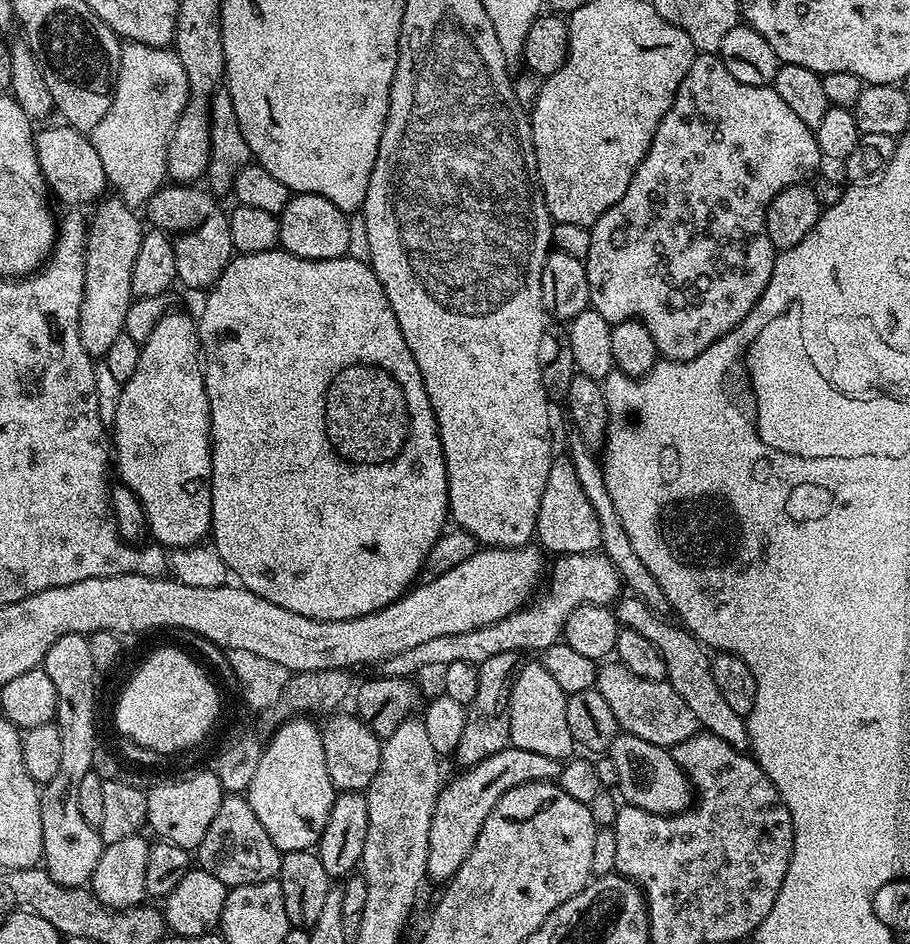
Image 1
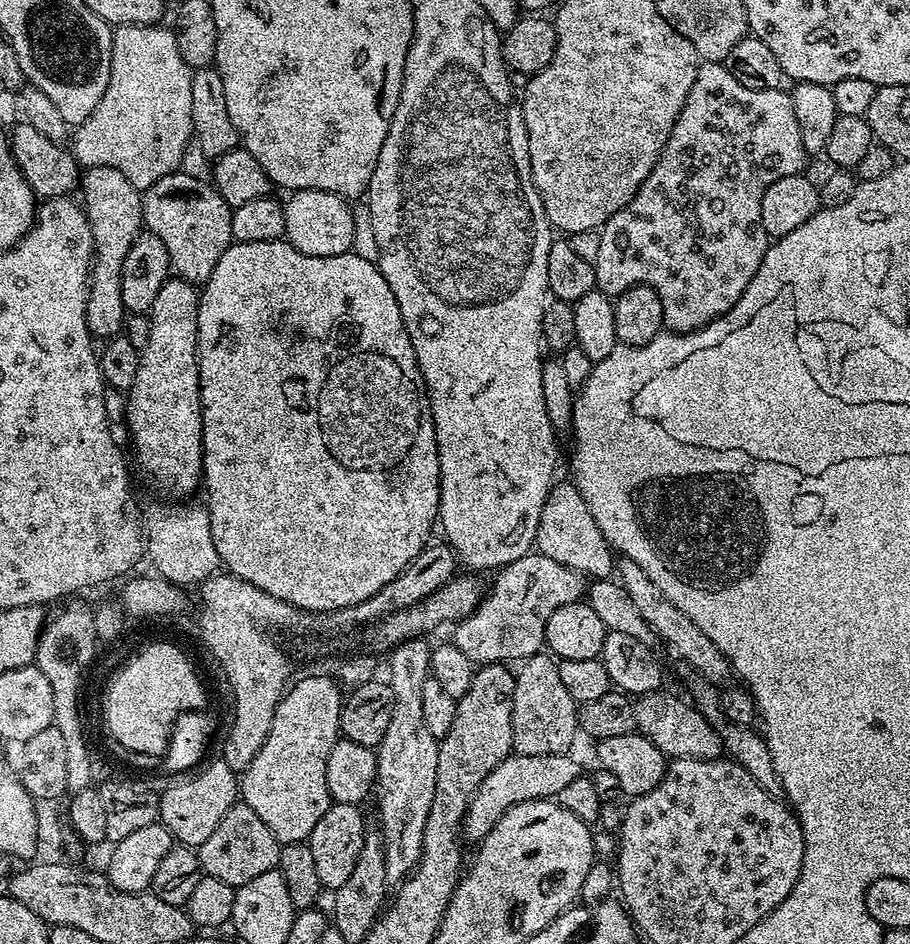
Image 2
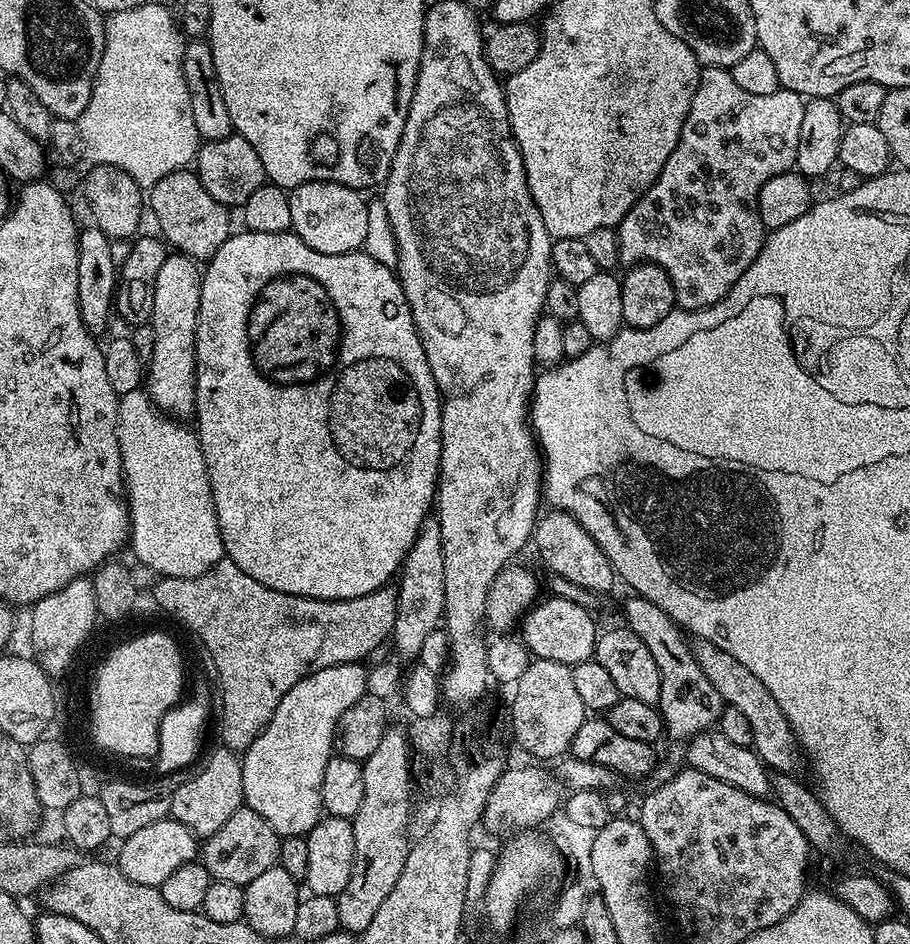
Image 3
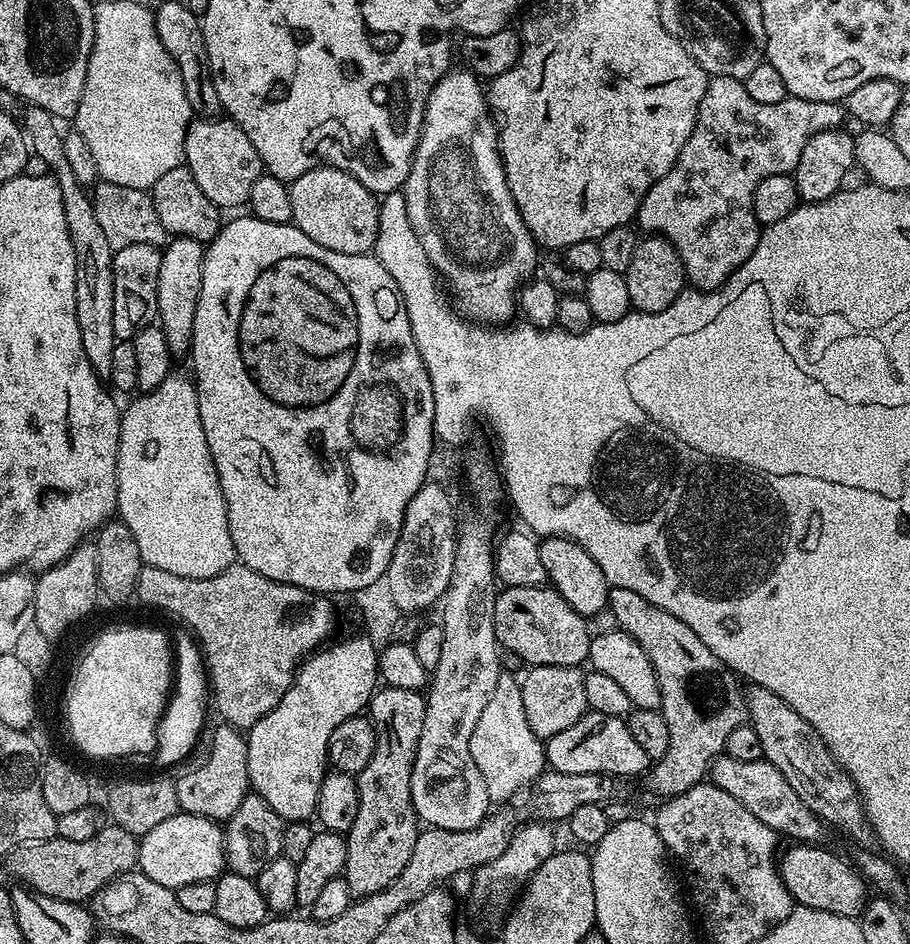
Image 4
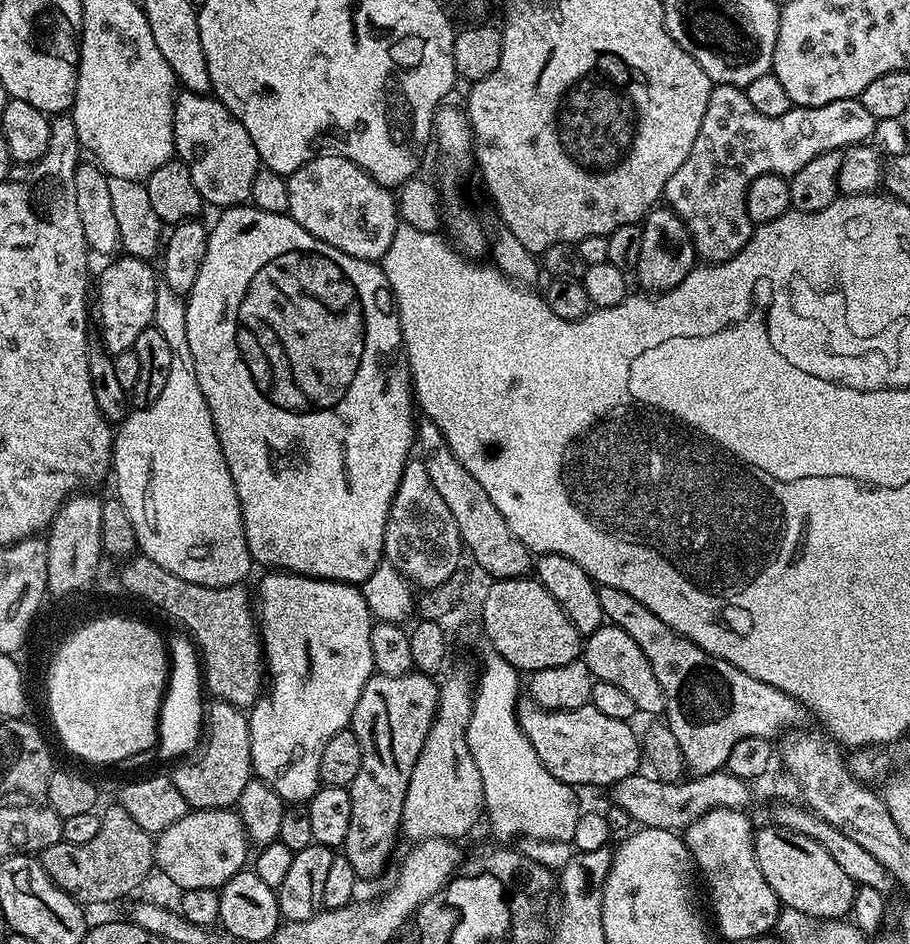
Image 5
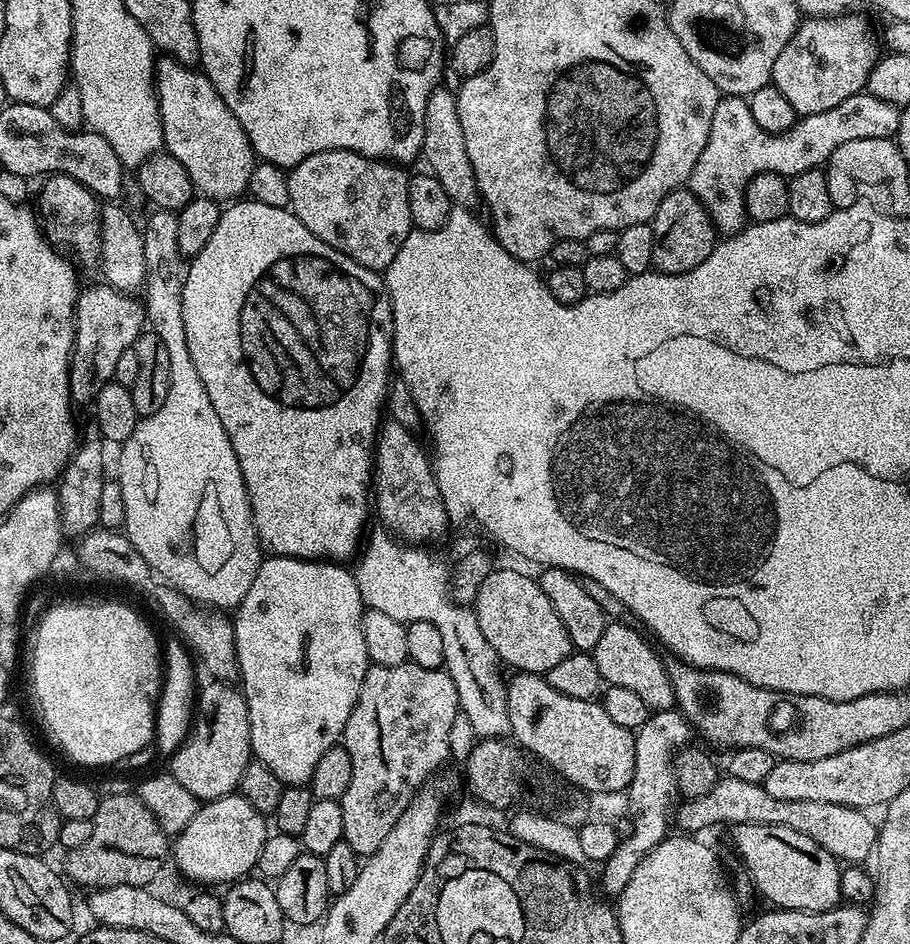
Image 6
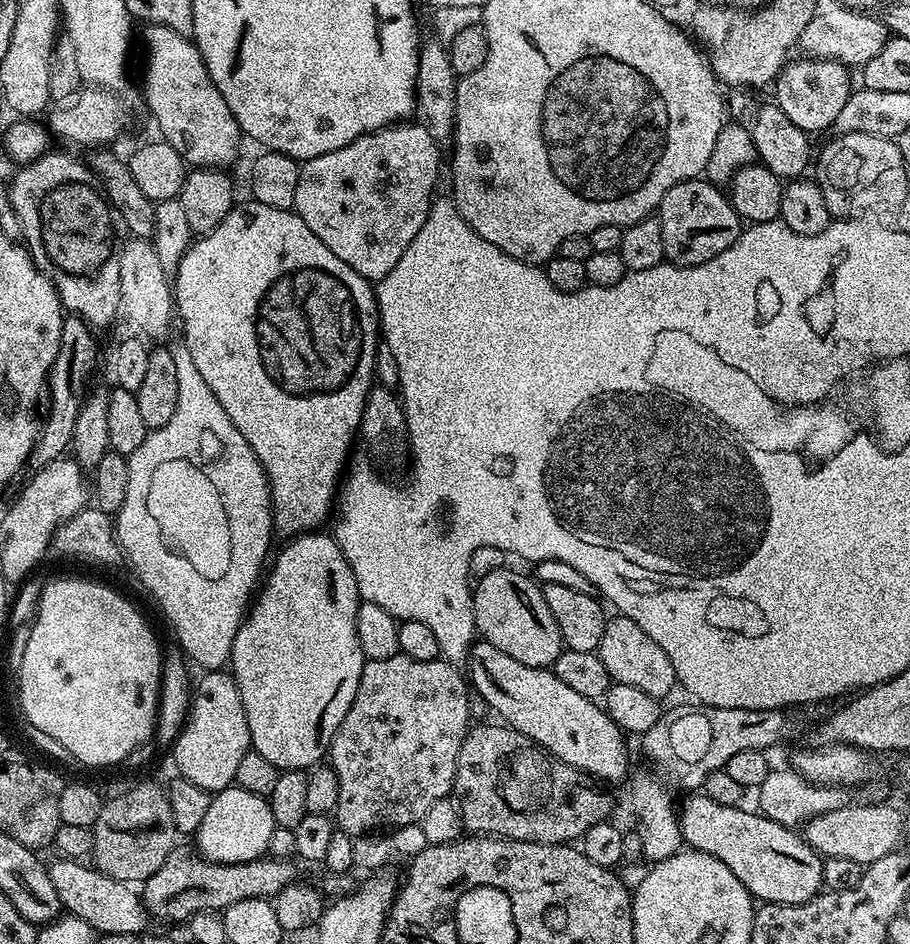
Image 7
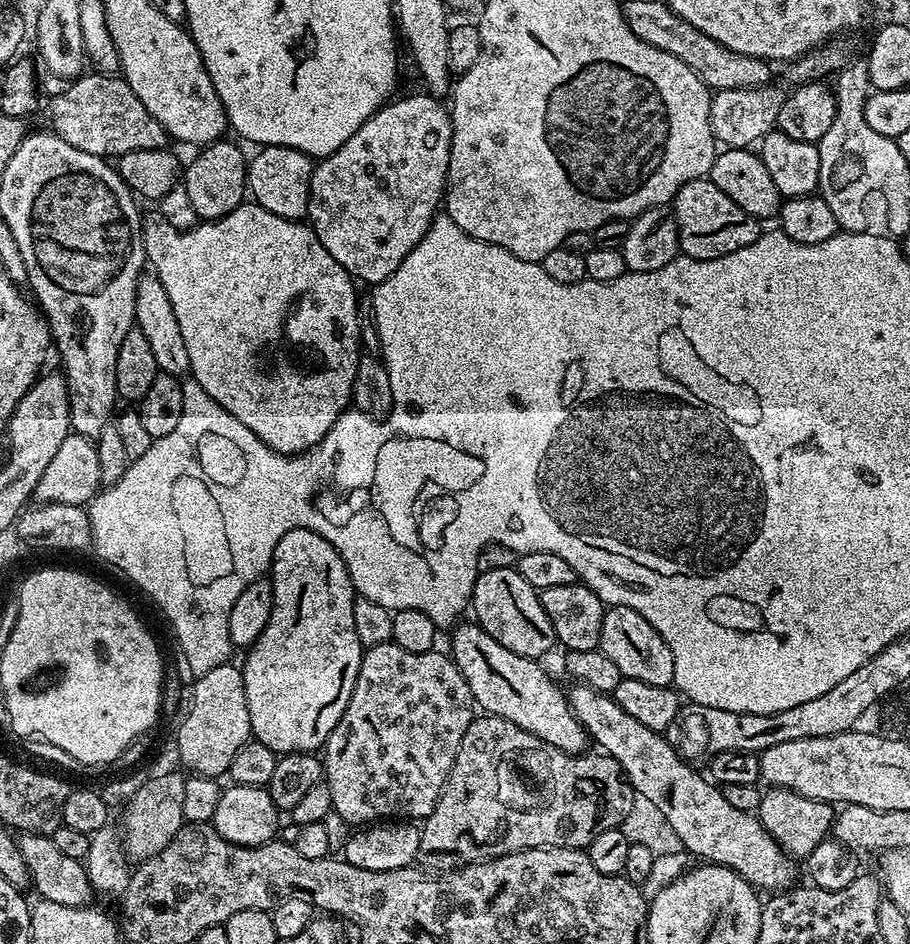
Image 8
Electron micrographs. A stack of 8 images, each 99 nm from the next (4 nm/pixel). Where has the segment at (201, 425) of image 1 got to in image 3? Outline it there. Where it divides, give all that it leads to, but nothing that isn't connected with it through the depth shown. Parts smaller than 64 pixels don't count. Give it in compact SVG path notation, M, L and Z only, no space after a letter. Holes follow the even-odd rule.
M179 254L167 256L158 269L158 278L154 278L154 310L150 321L154 330L154 354L146 361L146 391L161 411L178 418L191 417L196 407L196 327L201 279L201 265L189 256Z

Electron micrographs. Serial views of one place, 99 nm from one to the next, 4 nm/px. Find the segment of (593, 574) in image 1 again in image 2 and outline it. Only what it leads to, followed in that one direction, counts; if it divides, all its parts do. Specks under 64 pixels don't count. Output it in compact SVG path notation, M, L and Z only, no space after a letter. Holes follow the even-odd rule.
M538 551L528 552L522 558L504 565L495 573L492 589L487 589L476 611L459 621L450 636L450 642L470 658L474 665L523 662L537 655L545 647L546 622L554 610L583 601L586 580L581 573Z

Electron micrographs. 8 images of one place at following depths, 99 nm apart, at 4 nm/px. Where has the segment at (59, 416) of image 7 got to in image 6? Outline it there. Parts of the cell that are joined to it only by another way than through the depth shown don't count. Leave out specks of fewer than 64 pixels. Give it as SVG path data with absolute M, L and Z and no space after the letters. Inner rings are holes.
M106 282L92 284L76 298L76 337L72 347L72 402L73 405L95 405L98 390L113 383L114 366L118 358L135 345L146 328L144 305L135 295L119 292Z

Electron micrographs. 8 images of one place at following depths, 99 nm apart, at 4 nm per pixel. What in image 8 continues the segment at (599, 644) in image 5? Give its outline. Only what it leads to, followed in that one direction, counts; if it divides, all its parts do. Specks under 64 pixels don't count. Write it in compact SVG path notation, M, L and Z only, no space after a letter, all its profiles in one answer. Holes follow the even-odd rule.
M617 604L605 607L604 617L602 618L602 638L600 639L600 651L618 666L621 677L625 680L637 680L646 682L649 686L669 686L674 678L674 654L670 646L638 614L638 610L630 610L630 606L618 606Z

